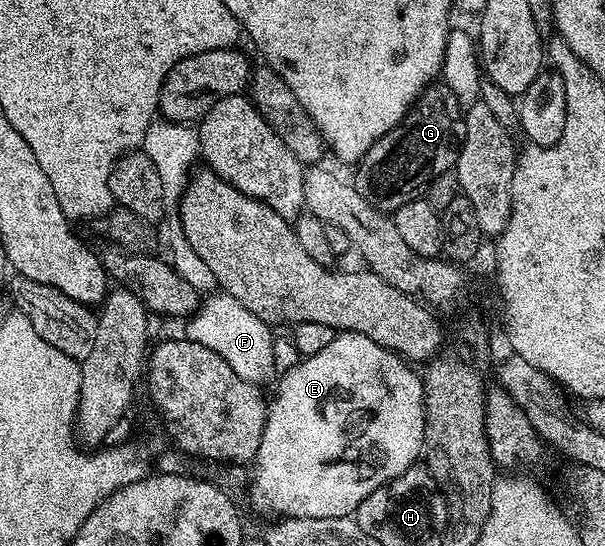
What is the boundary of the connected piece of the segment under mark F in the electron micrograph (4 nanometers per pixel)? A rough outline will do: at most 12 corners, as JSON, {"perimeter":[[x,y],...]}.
{"perimeter":[[230,294],[205,297],[185,337],[248,383],[275,377],[271,327]]}

